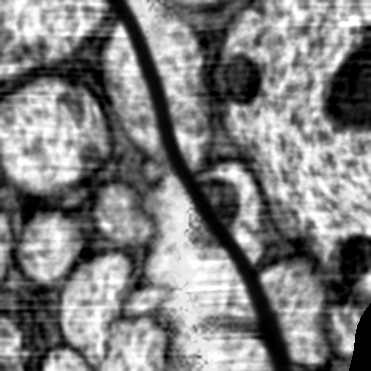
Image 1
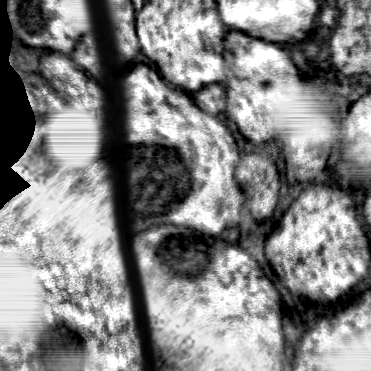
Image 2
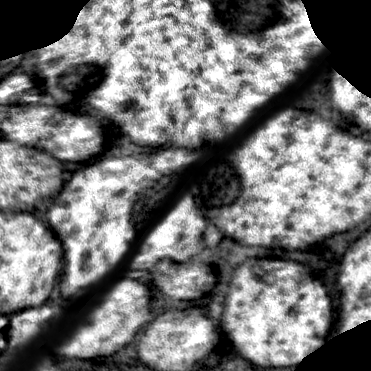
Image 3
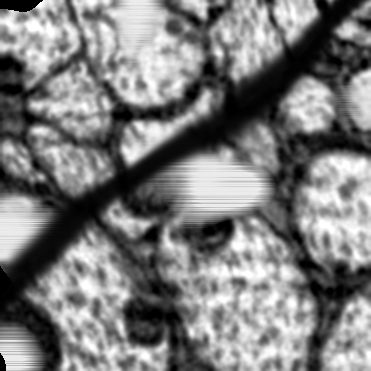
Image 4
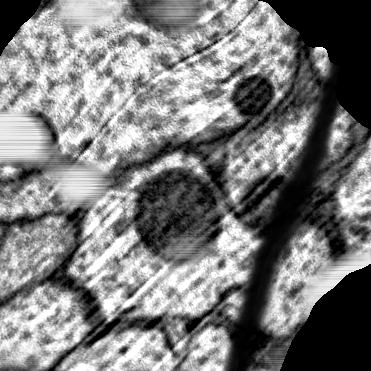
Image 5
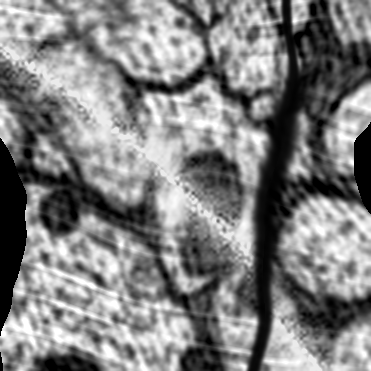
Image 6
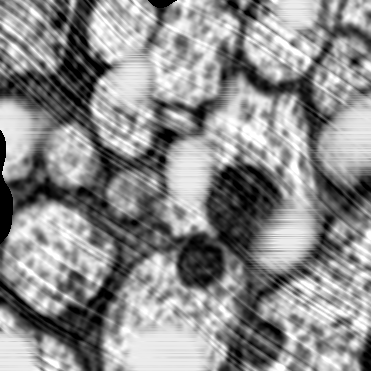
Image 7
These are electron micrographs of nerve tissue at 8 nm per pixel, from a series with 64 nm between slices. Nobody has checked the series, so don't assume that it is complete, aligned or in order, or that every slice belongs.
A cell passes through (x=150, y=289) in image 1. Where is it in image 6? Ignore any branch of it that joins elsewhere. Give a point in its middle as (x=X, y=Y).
(x=261, y=110)

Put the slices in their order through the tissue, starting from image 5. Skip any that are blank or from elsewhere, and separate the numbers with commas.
5, 2, 3, 6, 7, 1, 4

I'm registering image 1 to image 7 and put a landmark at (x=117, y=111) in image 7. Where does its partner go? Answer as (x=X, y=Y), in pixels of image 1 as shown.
(x=87, y=301)

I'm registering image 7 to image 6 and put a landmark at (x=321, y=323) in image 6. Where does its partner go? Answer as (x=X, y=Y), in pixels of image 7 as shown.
(x=83, y=331)

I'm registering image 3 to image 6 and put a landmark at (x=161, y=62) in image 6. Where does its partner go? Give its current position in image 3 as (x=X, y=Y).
(x=33, y=253)

